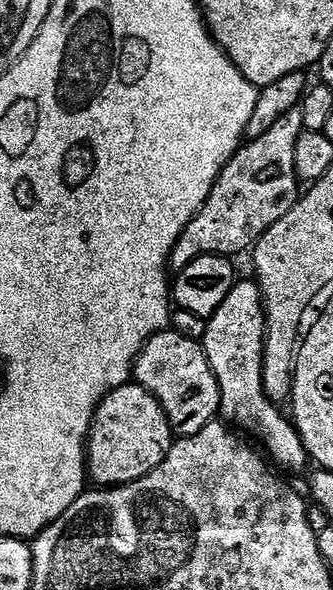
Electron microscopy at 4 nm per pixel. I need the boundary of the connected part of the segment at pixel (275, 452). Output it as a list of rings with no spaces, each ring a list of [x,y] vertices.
[[[252,279],[237,280],[230,295],[226,295],[226,299],[222,302],[222,307],[218,307],[218,311],[214,311],[214,315],[207,318],[207,323],[202,344],[206,351],[206,359],[210,359],[210,367],[218,379],[219,416],[229,426],[243,431],[249,438],[257,437],[268,448],[267,456],[281,470],[289,469],[292,473],[302,472],[307,465],[310,465],[310,458],[300,433],[285,414],[285,418],[280,414],[281,406],[270,400],[262,383],[266,315],[264,296],[259,284]]]

